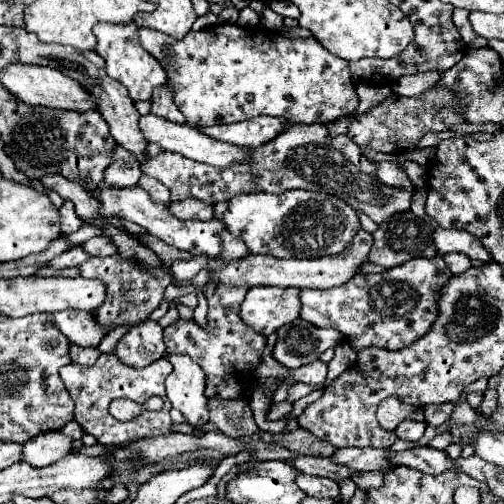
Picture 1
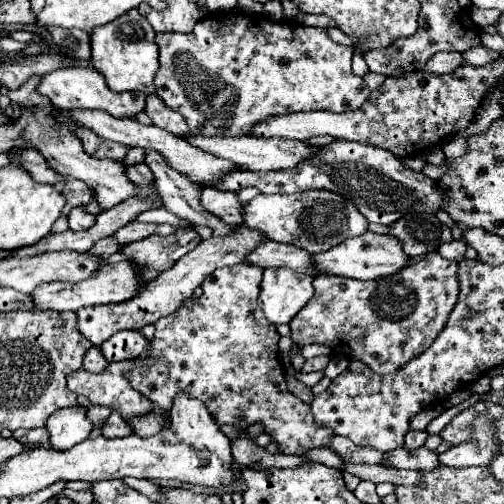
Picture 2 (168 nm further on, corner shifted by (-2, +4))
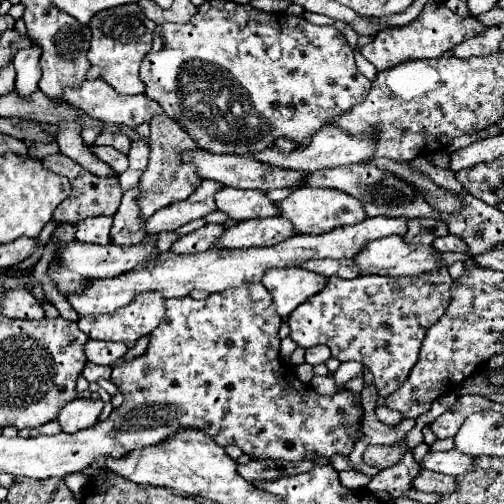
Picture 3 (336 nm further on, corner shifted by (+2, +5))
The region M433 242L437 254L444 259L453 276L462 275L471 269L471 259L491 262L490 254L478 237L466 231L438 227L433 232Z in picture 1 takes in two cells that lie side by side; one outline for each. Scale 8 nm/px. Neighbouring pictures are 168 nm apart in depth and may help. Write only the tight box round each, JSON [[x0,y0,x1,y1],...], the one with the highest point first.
[[433,227,491,263],[441,253,471,276]]

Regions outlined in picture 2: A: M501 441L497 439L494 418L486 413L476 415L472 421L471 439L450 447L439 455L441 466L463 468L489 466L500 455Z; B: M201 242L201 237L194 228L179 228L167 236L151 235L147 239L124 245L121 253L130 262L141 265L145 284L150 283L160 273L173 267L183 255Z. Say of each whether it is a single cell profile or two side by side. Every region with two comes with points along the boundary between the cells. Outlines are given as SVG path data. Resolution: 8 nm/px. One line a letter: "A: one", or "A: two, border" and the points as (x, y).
A: one
B: one

